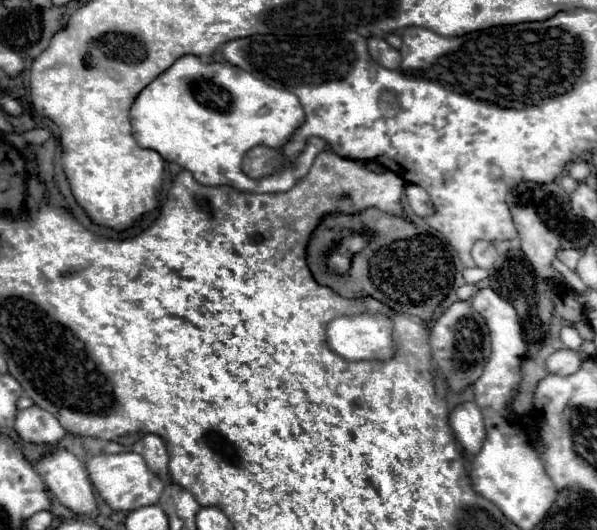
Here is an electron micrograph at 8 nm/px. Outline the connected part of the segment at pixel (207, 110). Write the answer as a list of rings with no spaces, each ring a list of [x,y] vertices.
[[[185,54],[177,58],[165,72],[161,72],[151,84],[147,84],[131,104],[133,134],[135,134],[135,140],[139,136],[141,148],[155,150],[161,154],[165,162],[175,162],[181,168],[189,170],[199,184],[205,184],[205,186],[225,184],[247,192],[283,192],[283,190],[289,190],[299,178],[303,178],[303,174],[307,174],[315,156],[327,148],[327,142],[323,142],[317,136],[307,138],[303,152],[299,152],[293,162],[285,162],[279,170],[275,170],[269,176],[253,180],[241,170],[241,160],[245,152],[251,150],[251,146],[283,148],[283,144],[299,130],[303,122],[305,122],[305,114],[303,114],[301,102],[289,90],[273,88],[263,80],[257,80],[249,72],[239,70],[237,66],[203,62],[193,54]]]

